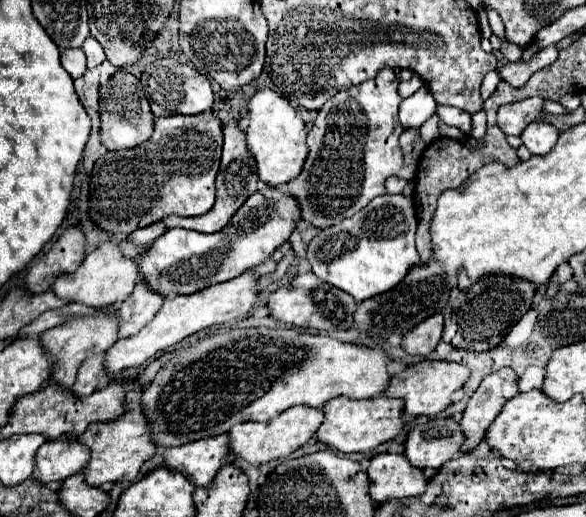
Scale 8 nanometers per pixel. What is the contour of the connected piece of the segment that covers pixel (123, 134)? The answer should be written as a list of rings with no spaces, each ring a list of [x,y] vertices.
[[[126,71],[116,73],[114,77],[110,77],[106,87],[102,89],[100,99],[102,99],[100,101],[100,111],[102,111],[102,105],[104,105],[104,115],[100,113],[102,145],[106,145],[110,151],[118,151],[118,149],[138,147],[140,143],[150,139],[152,125],[154,125],[154,115],[150,113],[150,105],[146,101],[144,87],[142,87],[138,77],[126,73]]]

